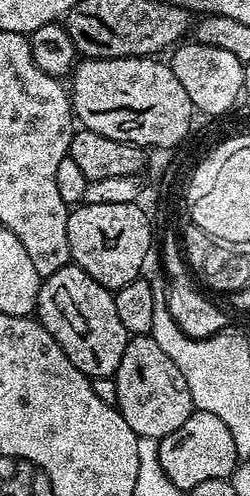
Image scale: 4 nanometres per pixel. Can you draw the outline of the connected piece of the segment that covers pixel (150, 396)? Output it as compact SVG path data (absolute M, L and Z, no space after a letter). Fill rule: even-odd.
M152 335L132 336L123 349L123 361L119 361L116 373L117 401L123 421L131 425L138 437L160 441L167 433L175 433L187 417L195 410L191 401L191 389L187 389L187 381L183 381L183 373L175 369L175 361L155 345Z

